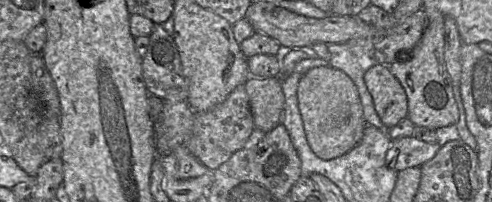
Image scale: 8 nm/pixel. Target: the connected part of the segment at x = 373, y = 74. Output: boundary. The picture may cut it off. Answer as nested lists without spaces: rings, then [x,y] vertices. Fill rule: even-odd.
[[[374,64],[365,70],[363,79],[375,111],[386,127],[393,127],[407,117],[407,95],[388,65]]]

